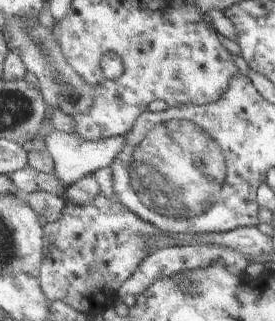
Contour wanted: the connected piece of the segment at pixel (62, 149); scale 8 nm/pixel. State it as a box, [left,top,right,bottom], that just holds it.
[45,130,127,190]

